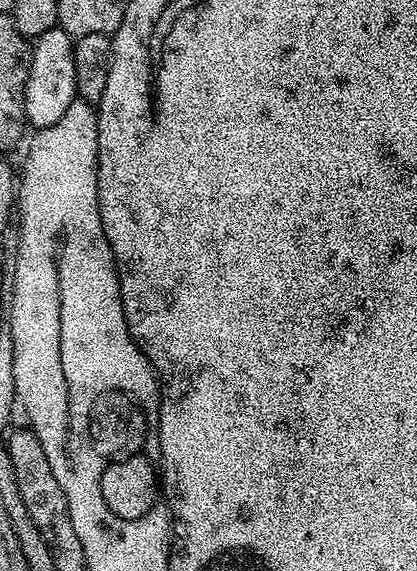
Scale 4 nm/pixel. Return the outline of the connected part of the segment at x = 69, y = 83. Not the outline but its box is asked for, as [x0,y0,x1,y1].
[25,25,77,129]

